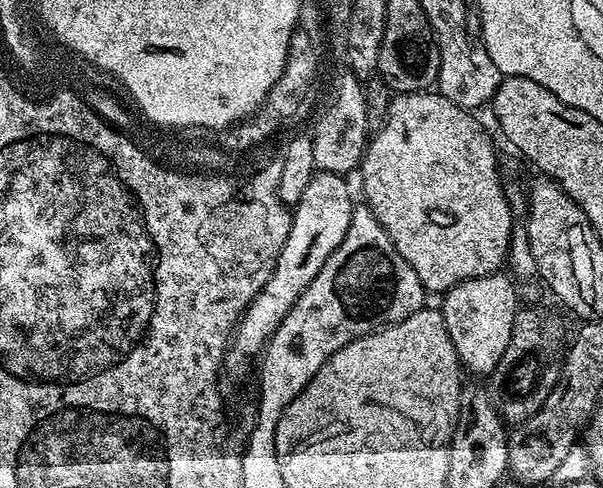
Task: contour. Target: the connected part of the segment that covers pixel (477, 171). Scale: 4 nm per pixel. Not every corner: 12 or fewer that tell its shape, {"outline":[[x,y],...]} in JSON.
{"outline":[[439,91],[393,96],[358,166],[430,292],[505,264],[496,149]]}

